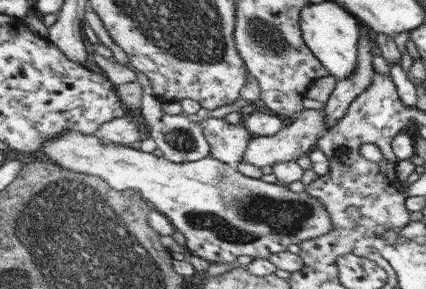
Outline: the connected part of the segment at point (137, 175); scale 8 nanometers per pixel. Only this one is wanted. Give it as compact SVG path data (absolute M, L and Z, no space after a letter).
M76 130L63 131L58 137L45 141L43 153L64 169L104 178L104 181L120 191L138 190L171 221L176 231L184 235L193 260L226 264L235 263L242 256L269 258L274 253L287 251L290 245L299 246L322 235L330 235L334 229L327 207L305 190L296 193L279 182L266 183L259 178L246 177L233 165L212 155L193 162L174 163L163 156L156 157L152 152L145 153L130 146L112 144L98 134L88 135Z

